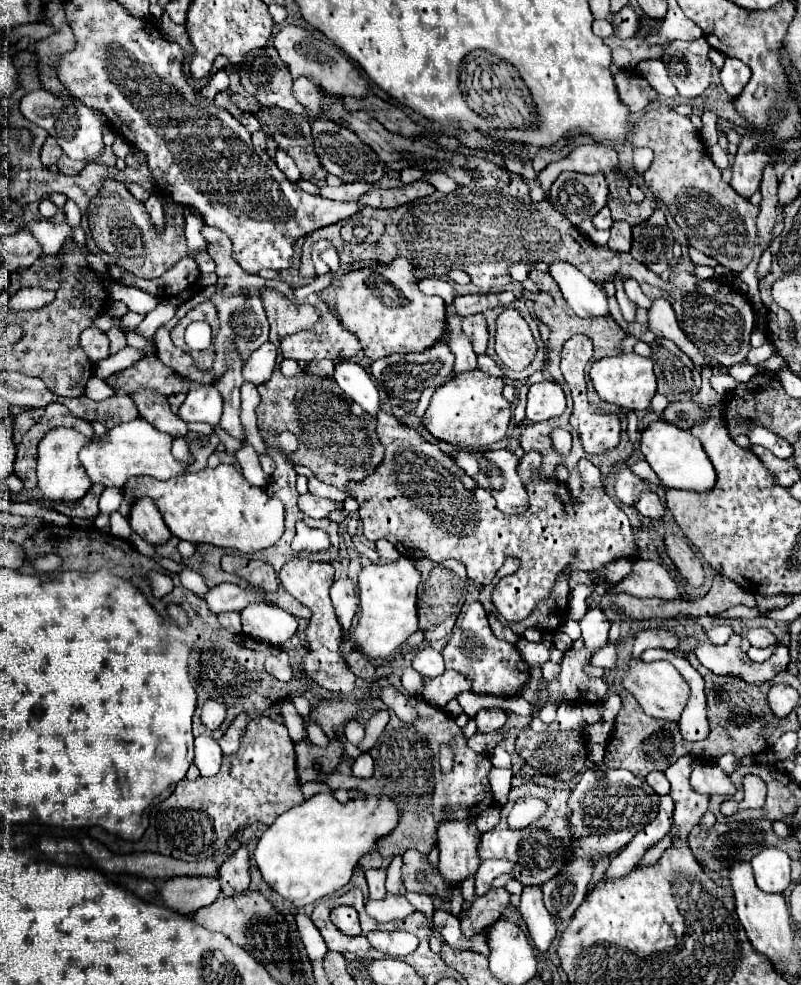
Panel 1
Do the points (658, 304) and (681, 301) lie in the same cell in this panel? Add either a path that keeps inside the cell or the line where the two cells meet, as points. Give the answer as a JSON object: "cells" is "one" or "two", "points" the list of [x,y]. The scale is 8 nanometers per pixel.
{"cells":"two","points":[[666,299],[674,308],[680,329],[699,349],[699,352],[710,358],[712,362]]}

